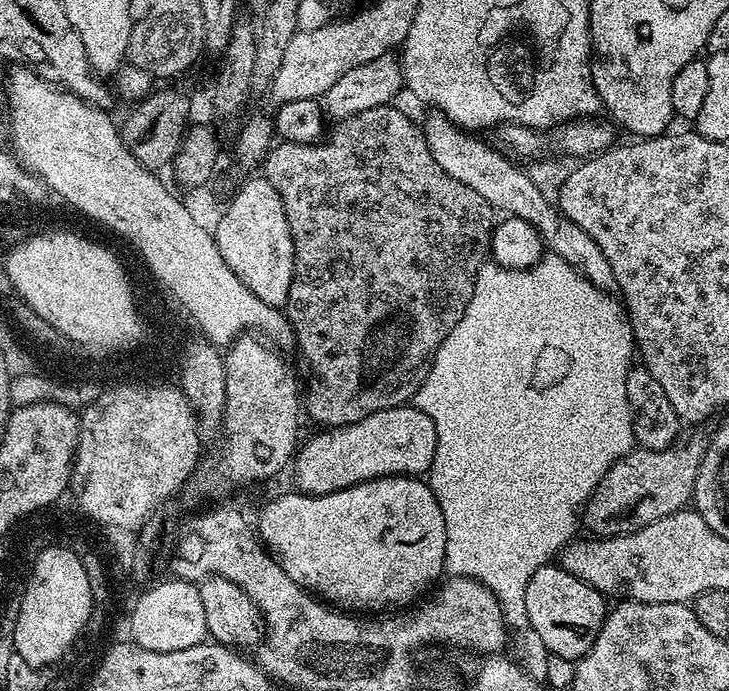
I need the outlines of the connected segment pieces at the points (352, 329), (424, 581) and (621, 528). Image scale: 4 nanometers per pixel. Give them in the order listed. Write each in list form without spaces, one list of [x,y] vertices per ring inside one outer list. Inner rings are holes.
[[[383,104],[382,106],[374,106],[370,110],[362,110],[362,114],[354,114],[350,118],[339,121],[335,125],[336,128],[327,138],[321,139],[314,144],[303,145],[302,152],[304,156],[296,156],[298,152],[297,145],[287,142],[280,142],[269,151],[268,155],[262,161],[262,175],[264,179],[270,182],[270,186],[274,186],[274,190],[278,190],[278,198],[282,198],[282,210],[286,210],[286,222],[290,226],[290,238],[294,242],[294,274],[290,282],[290,294],[288,295],[288,303],[286,305],[286,315],[288,323],[292,326],[294,333],[294,344],[304,355],[304,360],[308,363],[308,368],[317,376],[316,385],[312,388],[312,393],[306,396],[306,416],[313,420],[314,423],[320,424],[321,429],[341,428],[347,424],[354,422],[362,422],[362,418],[366,418],[370,414],[374,414],[378,410],[386,410],[387,408],[399,408],[407,405],[409,401],[415,397],[416,392],[422,386],[422,382],[428,373],[427,368],[431,366],[434,354],[438,350],[438,346],[442,346],[442,342],[446,338],[446,334],[450,334],[450,330],[454,330],[454,326],[458,326],[458,322],[466,314],[466,306],[470,306],[470,298],[474,294],[474,282],[478,270],[489,259],[490,249],[492,247],[492,232],[498,223],[498,216],[494,209],[490,206],[490,202],[486,202],[486,198],[482,198],[482,194],[470,190],[470,186],[462,186],[462,182],[458,182],[458,178],[450,178],[450,174],[446,174],[446,170],[442,170],[442,166],[438,166],[438,162],[434,162],[434,154],[430,154],[430,146],[424,137],[424,129],[419,123],[415,124],[402,109],[396,108],[392,104]]]
[[[383,476],[321,496],[291,491],[285,496],[274,497],[266,505],[254,528],[261,544],[275,557],[282,570],[286,570],[298,586],[307,588],[321,601],[356,614],[380,614],[419,601],[425,595],[423,592],[445,575],[446,518],[442,518],[442,506],[438,506],[432,487],[423,479]]]
[[[702,439],[677,442],[671,448],[650,450],[633,447],[622,459],[614,462],[610,470],[600,479],[592,496],[582,509],[582,524],[589,528],[596,538],[625,536],[666,514],[674,514],[693,499],[700,463],[706,444]]]

